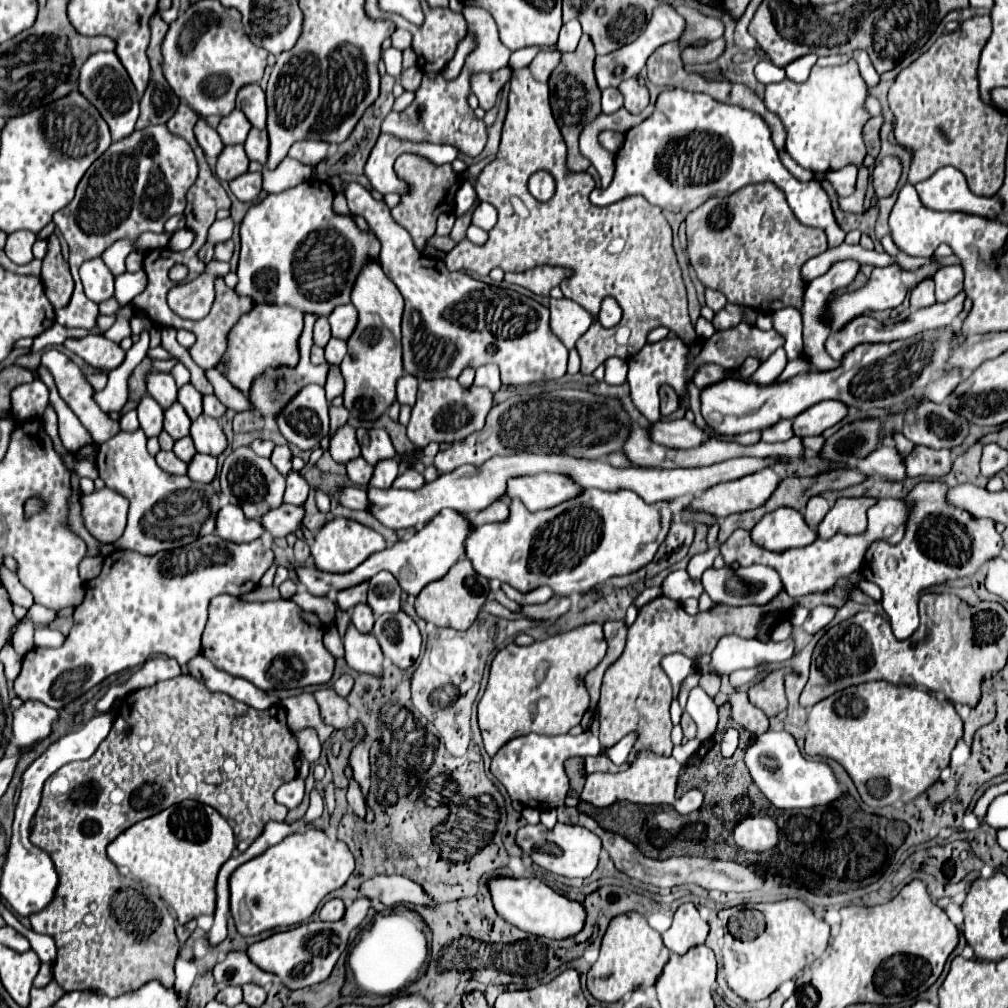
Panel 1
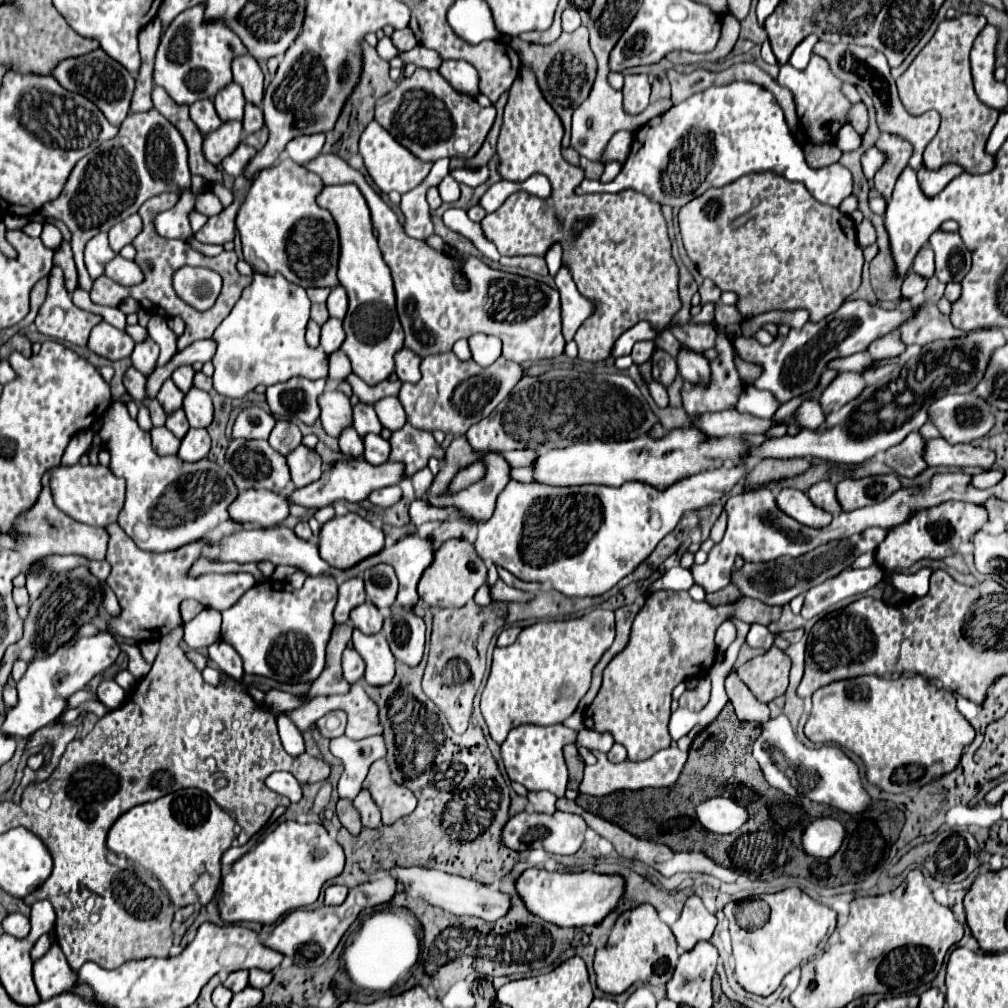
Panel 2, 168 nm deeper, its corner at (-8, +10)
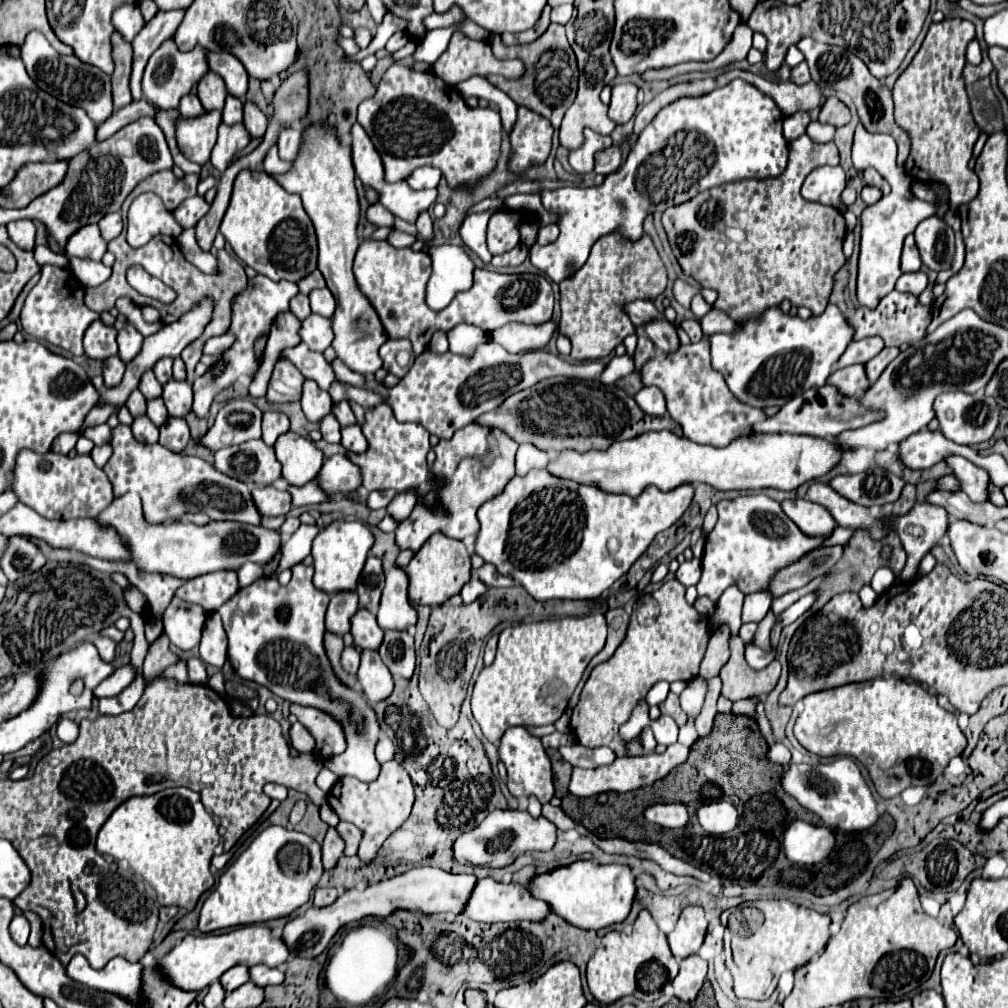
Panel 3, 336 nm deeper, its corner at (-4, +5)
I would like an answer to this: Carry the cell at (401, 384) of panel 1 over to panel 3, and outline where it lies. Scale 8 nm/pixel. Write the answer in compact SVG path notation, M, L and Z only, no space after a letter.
M387 339L385 345L381 345L381 349L379 349L379 355L381 355L381 359L383 359L383 367L385 367L389 373L397 375L399 379L405 377L405 373L409 371L411 363L413 363L413 361L409 361L409 365L405 365L405 367L401 367L401 365L397 363L397 353L399 353L399 351L405 351L405 349L411 351L411 343L405 341L405 339L401 339L401 341Z

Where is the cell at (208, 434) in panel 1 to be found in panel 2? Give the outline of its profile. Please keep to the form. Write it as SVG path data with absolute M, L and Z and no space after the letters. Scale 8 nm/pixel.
M191 388L185 394L183 410L187 414L191 428L209 428L213 422L213 400L207 392L199 388Z

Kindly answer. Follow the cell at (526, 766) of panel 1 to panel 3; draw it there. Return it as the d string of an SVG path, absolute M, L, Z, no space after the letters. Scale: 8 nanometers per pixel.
M523 727L507 729L501 737L499 757L507 767L507 789L513 797L535 795L541 803L549 803L549 799L553 797L553 771L551 761L537 737L529 735Z

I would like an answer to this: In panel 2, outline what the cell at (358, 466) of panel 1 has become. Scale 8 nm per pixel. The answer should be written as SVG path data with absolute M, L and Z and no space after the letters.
M347 428L341 436L339 436L339 446L345 458L349 456L363 456L365 448L361 444L361 436L357 432L353 432L353 428Z

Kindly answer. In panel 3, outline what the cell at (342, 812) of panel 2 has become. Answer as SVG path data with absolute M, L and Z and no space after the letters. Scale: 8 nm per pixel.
M331 827L331 829L327 831L327 837L325 837L323 845L321 845L323 869L325 869L325 871L329 871L329 869L333 869L333 865L337 865L339 857L343 855L343 849L345 849L343 839L341 839L341 837L337 835L337 831Z

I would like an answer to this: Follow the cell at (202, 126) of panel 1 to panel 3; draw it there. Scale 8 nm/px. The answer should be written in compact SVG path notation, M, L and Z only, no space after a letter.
M195 93L185 95L185 97L181 99L181 103L179 103L179 113L181 113L183 117L197 117L197 115L201 115L201 113L203 113L203 107L201 107L199 97L197 97Z

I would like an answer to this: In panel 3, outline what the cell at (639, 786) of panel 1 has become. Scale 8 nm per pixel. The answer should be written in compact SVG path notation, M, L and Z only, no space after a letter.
M673 743L665 749L665 753L657 755L657 753L645 753L643 757L617 757L613 763L609 765L601 765L595 769L573 769L571 775L571 785L569 791L577 797L591 797L597 793L605 793L605 791L619 791L619 793L627 793L645 785L653 785L655 781L663 779L671 769L675 769L677 765L685 763L689 757L689 747L681 745L681 743Z

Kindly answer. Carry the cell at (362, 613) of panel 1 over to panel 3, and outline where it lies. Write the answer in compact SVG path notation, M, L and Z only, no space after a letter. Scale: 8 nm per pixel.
M359 609L351 619L351 635L359 649L379 649L383 641L383 629L367 609Z

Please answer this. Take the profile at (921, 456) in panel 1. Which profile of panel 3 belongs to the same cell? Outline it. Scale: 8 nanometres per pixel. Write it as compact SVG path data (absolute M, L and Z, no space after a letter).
M947 457L948 465L955 475L955 479L961 485L961 491L965 491L973 501L987 501L989 499L989 473L975 463L967 461L965 457Z

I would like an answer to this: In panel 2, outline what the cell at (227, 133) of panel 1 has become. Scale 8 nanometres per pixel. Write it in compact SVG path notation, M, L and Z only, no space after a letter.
M235 82L231 86L227 86L225 90L221 90L213 102L215 102L215 110L223 122L225 120L241 120L241 116L245 114L247 100Z

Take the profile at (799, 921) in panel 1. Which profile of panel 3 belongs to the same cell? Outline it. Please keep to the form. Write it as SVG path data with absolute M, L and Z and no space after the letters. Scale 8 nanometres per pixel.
M787 899L755 901L753 907L757 907L763 913L763 925L747 937L727 937L725 961L733 975L735 995L763 1001L771 997L779 977L785 971L793 971L799 965L807 963L817 951L821 951L827 945L831 917L807 907L799 907Z

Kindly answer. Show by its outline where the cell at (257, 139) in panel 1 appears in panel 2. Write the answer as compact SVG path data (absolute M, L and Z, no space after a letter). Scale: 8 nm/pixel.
M247 102L247 106L245 106L245 118L243 118L243 130L245 130L245 134L259 132L261 128L263 128L263 112L261 112L261 108Z

